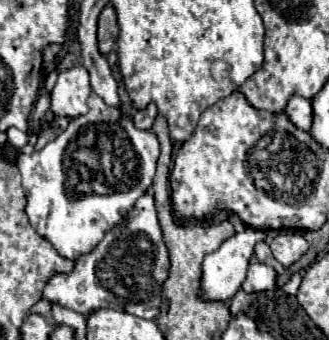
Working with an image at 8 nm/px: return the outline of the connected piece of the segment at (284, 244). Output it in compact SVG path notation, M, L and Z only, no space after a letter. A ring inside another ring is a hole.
M285 232L285 234L279 234L273 238L271 242L271 252L273 256L287 268L291 266L293 262L297 262L305 252L307 252L309 244L307 240L297 234L297 232Z

